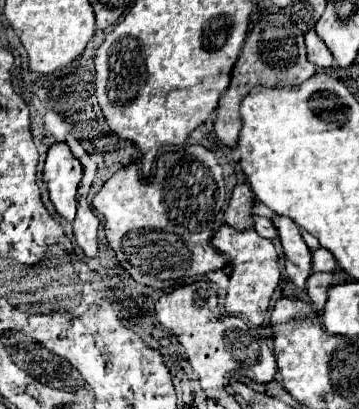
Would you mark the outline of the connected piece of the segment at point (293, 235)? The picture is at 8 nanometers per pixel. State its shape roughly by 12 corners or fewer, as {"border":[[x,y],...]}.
{"border":[[275,216],[287,276],[305,290],[311,250],[291,218]]}

